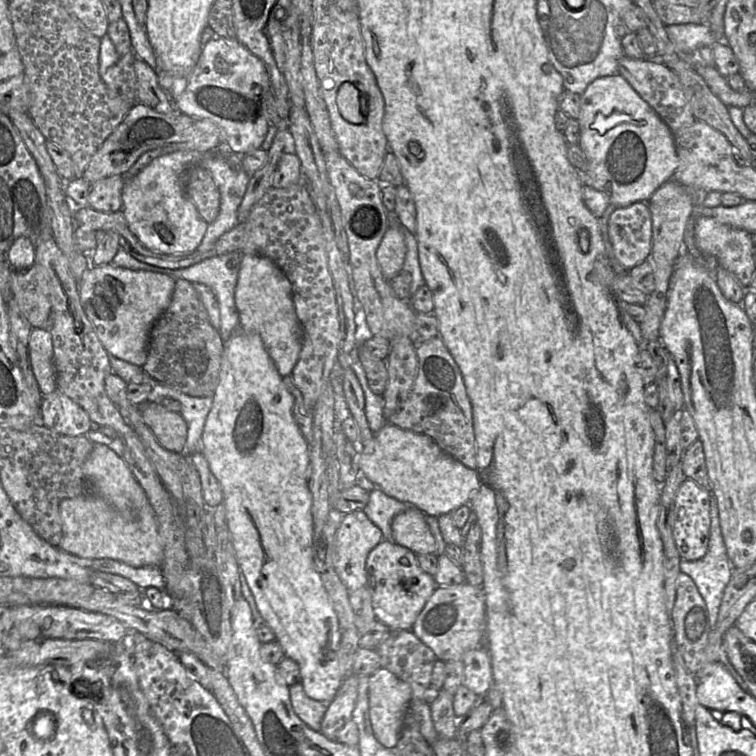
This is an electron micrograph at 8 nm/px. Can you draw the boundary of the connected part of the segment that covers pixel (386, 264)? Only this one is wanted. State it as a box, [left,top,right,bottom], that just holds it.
[376,225,406,280]

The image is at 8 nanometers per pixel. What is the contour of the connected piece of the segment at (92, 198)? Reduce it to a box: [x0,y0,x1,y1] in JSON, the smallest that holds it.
[88,176,124,213]

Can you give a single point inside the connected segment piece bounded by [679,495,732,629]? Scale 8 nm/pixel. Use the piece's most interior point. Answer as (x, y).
(711, 573)

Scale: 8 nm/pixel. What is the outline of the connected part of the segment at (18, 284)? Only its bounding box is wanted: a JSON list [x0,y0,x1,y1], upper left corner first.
[10,264,52,328]

